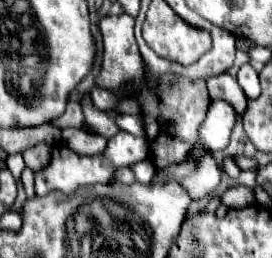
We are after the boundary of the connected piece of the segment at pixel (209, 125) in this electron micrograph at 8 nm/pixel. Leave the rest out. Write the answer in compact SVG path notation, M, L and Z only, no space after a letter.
M211 100L209 112L199 128L201 144L209 150L223 150L229 144L229 136L235 122L235 110L227 100Z

